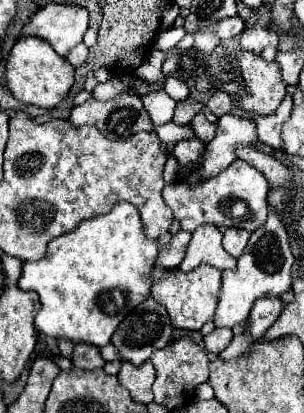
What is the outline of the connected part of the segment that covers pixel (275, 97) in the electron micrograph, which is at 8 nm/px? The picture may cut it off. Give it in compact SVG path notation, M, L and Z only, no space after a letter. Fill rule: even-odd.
M249 52L233 54L231 66L239 72L243 82L243 90L237 94L239 106L261 116L273 114L287 94L287 84L281 80L279 66L275 62L265 62L259 54Z

